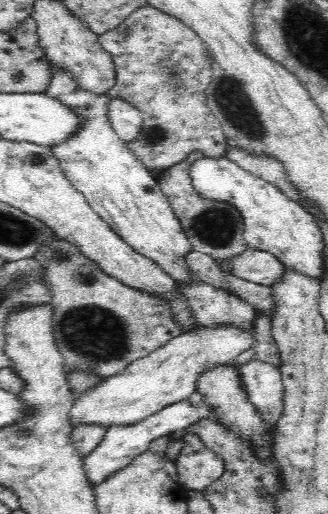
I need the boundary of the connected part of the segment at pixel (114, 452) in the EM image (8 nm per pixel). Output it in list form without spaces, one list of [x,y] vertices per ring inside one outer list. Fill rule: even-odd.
[[[195,391],[185,400],[170,404],[135,424],[107,427],[103,440],[83,460],[85,461],[86,476],[91,483],[91,487],[94,488],[95,485],[101,484],[109,476],[113,476],[117,470],[127,468],[127,464],[131,464],[137,455],[149,450],[149,444],[156,438],[191,428],[193,424],[197,424],[200,420],[207,419],[213,419],[213,407],[207,405],[205,397],[199,391]]]

